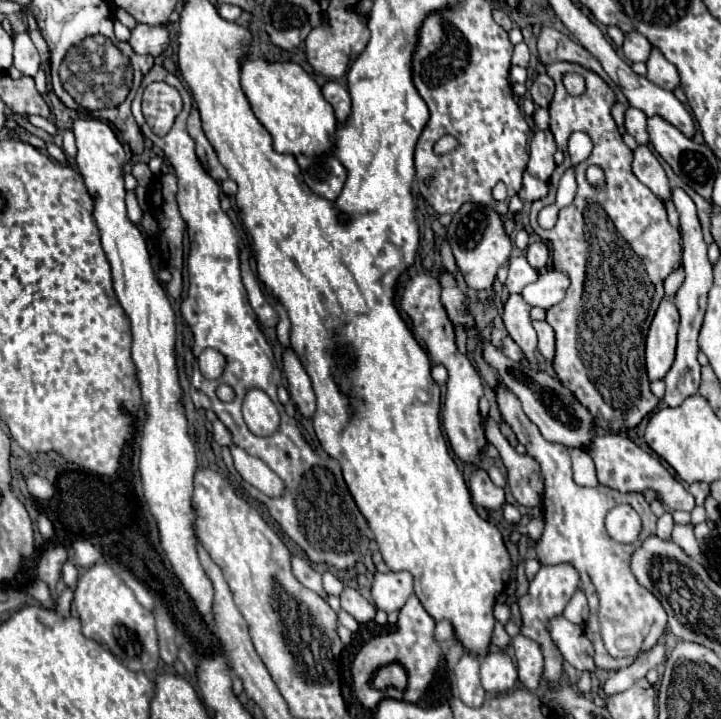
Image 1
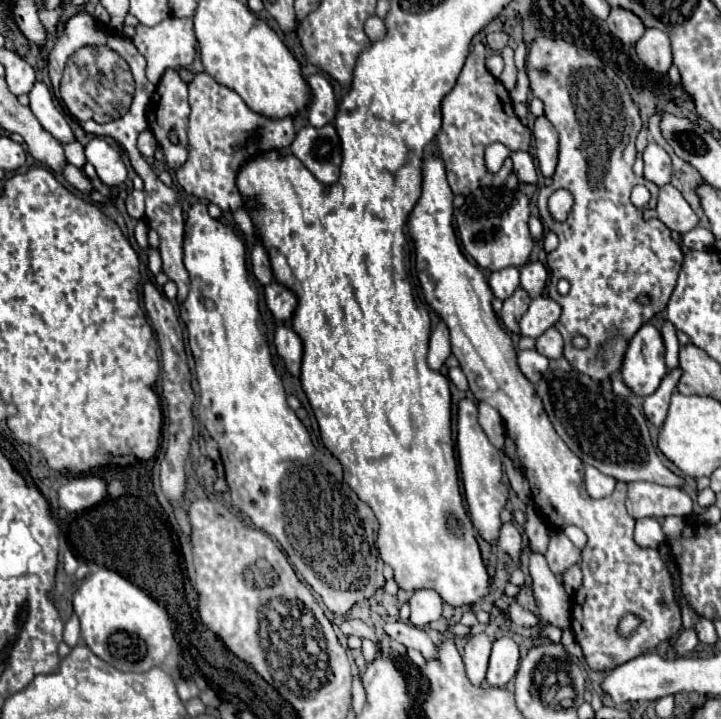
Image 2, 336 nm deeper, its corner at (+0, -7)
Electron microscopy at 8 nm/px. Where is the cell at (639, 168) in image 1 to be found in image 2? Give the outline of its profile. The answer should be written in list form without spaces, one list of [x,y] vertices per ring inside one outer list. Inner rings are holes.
[[[663,185],[659,189],[659,201],[653,215],[663,221],[671,231],[677,231],[681,235],[699,225],[699,217],[673,185]]]

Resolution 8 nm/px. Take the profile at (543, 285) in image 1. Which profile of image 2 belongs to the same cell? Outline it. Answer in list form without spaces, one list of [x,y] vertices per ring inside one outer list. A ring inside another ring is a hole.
[[[541,295],[531,301],[527,313],[521,317],[519,331],[523,337],[537,339],[559,321],[559,315],[561,315],[561,307],[547,295]]]

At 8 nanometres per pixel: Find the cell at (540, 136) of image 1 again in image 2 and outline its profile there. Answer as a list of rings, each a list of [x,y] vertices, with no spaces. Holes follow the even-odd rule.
[[[537,117],[531,133],[535,139],[535,155],[539,161],[539,169],[543,177],[553,177],[557,167],[557,147],[559,147],[559,137],[555,133],[555,127],[545,117]]]

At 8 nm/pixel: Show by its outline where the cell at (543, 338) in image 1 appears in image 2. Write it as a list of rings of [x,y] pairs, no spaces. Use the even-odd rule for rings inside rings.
[[[551,327],[537,339],[537,351],[549,359],[559,359],[563,355],[563,337],[561,333]]]

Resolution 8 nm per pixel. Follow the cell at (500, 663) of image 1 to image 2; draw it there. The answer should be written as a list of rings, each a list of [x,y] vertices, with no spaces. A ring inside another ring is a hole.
[[[499,637],[493,641],[493,651],[489,659],[487,683],[493,687],[505,687],[517,673],[519,667],[519,647],[511,637]]]

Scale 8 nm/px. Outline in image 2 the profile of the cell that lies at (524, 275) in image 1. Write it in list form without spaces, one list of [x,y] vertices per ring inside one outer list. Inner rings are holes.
[[[507,267],[507,269],[493,271],[491,277],[487,279],[487,283],[489,283],[495,297],[507,299],[519,287],[519,269],[517,267]]]

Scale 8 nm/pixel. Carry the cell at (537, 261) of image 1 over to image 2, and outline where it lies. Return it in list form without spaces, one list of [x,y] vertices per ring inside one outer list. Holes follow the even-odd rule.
[[[539,261],[521,267],[521,287],[529,293],[531,299],[543,295],[545,283],[547,283],[547,271]]]

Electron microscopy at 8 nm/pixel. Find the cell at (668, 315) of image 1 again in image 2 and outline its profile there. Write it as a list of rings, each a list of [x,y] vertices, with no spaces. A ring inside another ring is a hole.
[[[647,323],[629,339],[621,377],[633,395],[647,397],[659,387],[665,373],[663,337],[655,325]]]

